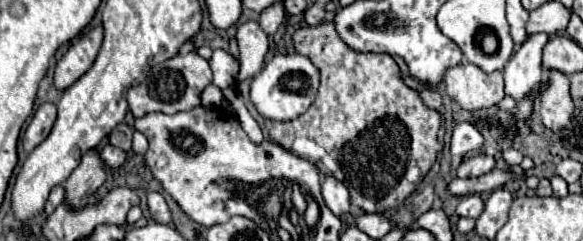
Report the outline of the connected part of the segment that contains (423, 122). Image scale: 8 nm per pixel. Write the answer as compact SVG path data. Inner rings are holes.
M319 23L315 27L301 27L291 37L299 55L311 59L321 73L321 85L313 105L293 121L265 121L265 129L271 141L287 147L287 151L307 157L323 173L343 181L351 193L351 203L367 213L379 213L399 207L409 193L413 193L419 181L429 173L437 153L443 149L437 141L439 113L427 109L417 91L403 83L401 71L387 53L357 53L335 31L335 23Z

